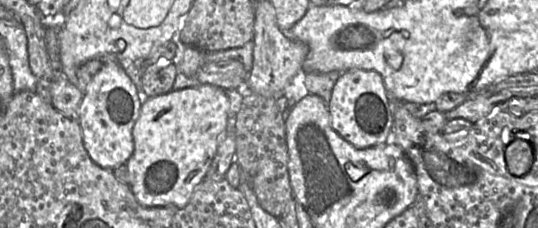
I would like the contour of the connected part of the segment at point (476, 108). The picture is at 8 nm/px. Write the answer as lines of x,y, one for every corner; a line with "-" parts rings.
507,90
499,93
477,93
468,96
459,106
444,113
447,120
464,118
475,123
498,110
506,110
511,97

